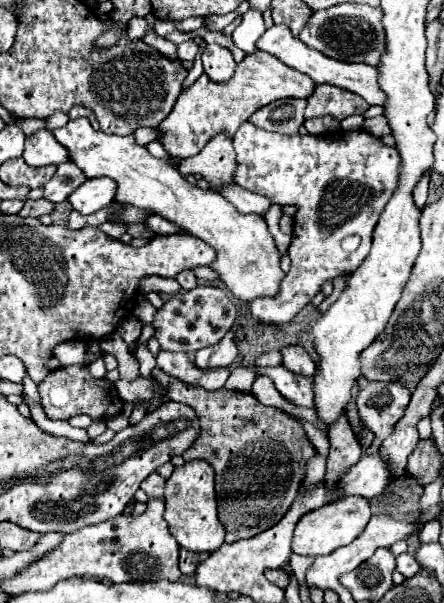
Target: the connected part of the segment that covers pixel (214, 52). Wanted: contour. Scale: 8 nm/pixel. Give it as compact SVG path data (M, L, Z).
M208 44L204 48L202 64L204 64L204 72L214 82L226 82L234 74L234 66L236 66L232 52L218 44Z

